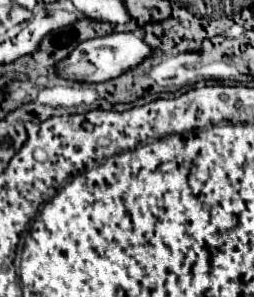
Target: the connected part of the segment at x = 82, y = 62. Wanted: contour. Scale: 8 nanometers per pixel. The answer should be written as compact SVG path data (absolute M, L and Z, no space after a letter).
M111 33L105 37L95 37L85 43L79 43L73 49L73 55L69 55L69 59L61 59L61 63L57 63L55 71L61 79L71 79L81 83L101 83L139 65L147 55L151 55L151 49L135 33Z

